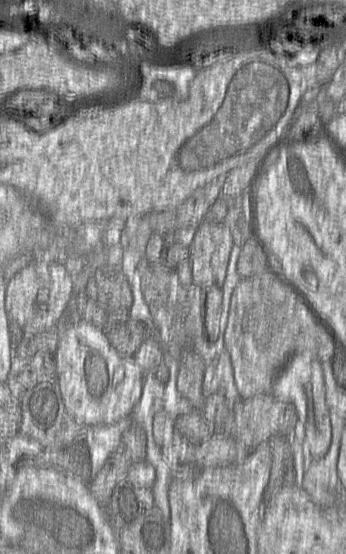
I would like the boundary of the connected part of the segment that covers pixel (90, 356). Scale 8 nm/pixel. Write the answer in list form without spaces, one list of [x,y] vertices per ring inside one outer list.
[[[84,320],[60,333],[56,354],[56,381],[66,412],[89,426],[113,424],[130,416],[142,394],[144,374],[133,357],[123,357],[110,345],[104,328]]]

